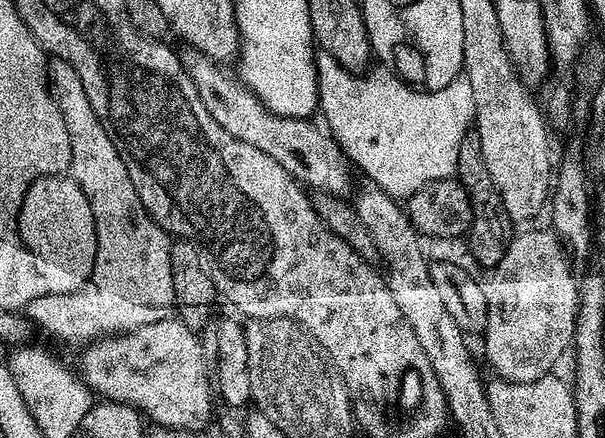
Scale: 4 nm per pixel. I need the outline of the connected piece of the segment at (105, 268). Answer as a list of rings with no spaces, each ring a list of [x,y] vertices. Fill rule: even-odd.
[[[55,59],[49,65],[49,80],[57,94],[59,110],[65,119],[71,140],[70,176],[83,188],[92,207],[96,225],[96,259],[91,278],[80,291],[71,294],[47,292],[43,297],[33,299],[33,303],[27,305],[25,313],[32,326],[40,325],[49,336],[56,337],[67,345],[86,347],[100,339],[128,333],[149,323],[166,321],[172,316],[176,308],[170,263],[173,241],[141,203],[113,139],[99,122],[98,115],[89,103],[89,95],[85,95],[80,70]]]

